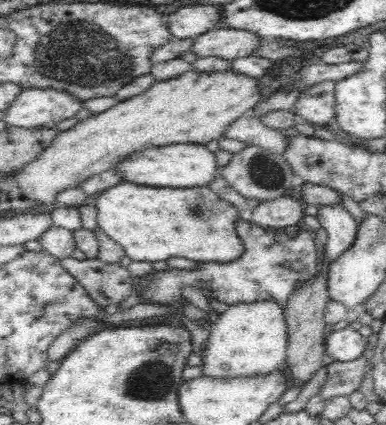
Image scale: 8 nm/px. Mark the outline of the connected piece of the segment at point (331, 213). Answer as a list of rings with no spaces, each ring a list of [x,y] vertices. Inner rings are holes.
[[[342,204],[320,205],[318,208],[316,218],[327,233],[324,256],[332,261],[354,242],[359,224]]]

